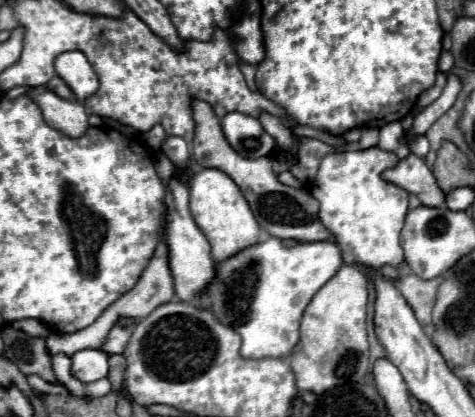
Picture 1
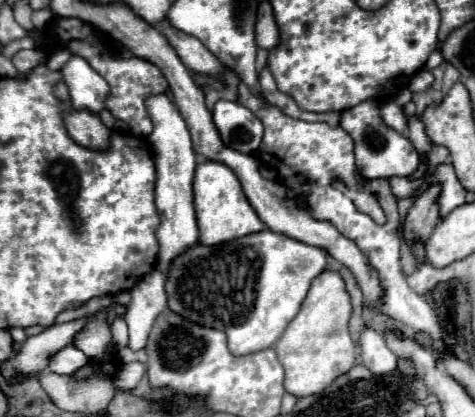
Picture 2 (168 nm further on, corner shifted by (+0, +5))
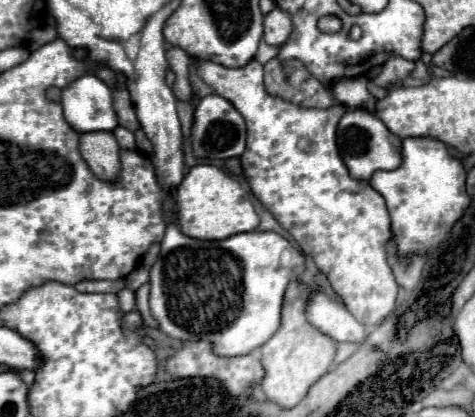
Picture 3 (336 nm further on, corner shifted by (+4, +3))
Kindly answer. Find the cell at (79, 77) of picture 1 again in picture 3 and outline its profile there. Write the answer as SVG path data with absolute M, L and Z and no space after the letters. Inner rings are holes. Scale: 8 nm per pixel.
M84 73L62 89L62 107L78 133L112 131L118 125L110 87L94 73Z

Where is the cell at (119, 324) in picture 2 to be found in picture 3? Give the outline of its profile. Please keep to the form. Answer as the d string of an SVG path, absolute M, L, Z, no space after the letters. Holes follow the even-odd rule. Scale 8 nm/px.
M122 289L122 291L118 291L116 293L116 297L118 297L118 303L120 303L120 311L124 313L128 313L128 311L132 311L132 309L136 309L136 299L134 299L134 291L130 291L130 289Z

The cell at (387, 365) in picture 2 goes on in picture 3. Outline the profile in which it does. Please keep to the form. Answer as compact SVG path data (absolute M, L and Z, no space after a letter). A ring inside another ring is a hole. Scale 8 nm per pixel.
M322 291L312 293L306 315L314 327L318 327L322 333L330 335L336 341L350 341L358 345L366 341L366 327L358 323L344 305L332 301Z

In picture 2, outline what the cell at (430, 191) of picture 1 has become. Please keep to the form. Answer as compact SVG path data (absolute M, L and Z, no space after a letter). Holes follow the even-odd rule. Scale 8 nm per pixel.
M362 101L346 111L342 111L340 125L346 133L354 139L354 155L356 155L356 169L364 179L378 179L378 177L410 177L416 173L420 165L420 155L412 147L412 143L392 127L388 127L380 119L378 103L376 101Z

